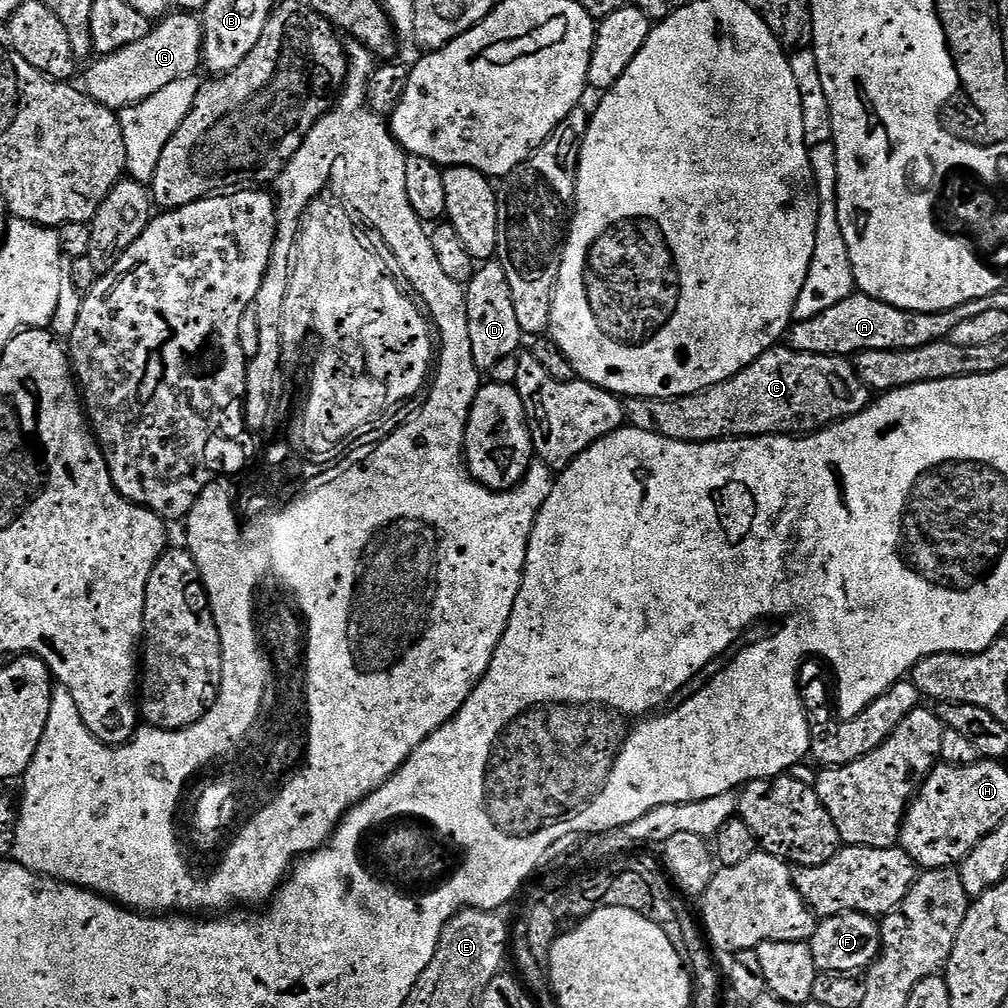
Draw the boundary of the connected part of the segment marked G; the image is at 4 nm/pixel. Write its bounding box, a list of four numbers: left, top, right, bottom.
[83,10,204,109]

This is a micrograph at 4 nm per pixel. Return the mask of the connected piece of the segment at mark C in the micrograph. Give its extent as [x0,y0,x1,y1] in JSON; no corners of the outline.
[623,346,870,444]

